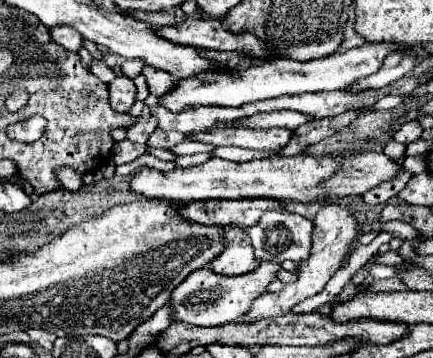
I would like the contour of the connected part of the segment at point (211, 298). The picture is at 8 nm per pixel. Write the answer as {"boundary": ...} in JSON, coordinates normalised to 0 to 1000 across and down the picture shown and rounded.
{"boundary":[[[600,732],[600,743],[573,765],[559,771],[503,771],[485,760],[480,749],[443,760],[402,816],[397,816],[397,849],[402,849],[402,888],[453,905],[453,911],[508,911],[522,899],[545,899],[554,883],[564,883],[582,844],[619,816],[619,793],[637,777],[647,760],[647,737],[637,732]]]}

